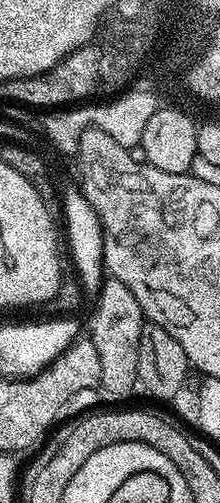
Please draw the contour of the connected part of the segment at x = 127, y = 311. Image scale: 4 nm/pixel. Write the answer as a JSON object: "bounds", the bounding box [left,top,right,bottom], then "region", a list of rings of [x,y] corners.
{"bounds":[89,279,148,402],"region":[[[107,279],[96,296],[98,309],[90,324],[89,339],[100,350],[101,391],[111,396],[111,401],[122,402],[133,388],[139,387],[138,363],[140,362],[140,338],[148,321],[142,315],[142,307],[132,290],[120,280]]]}

